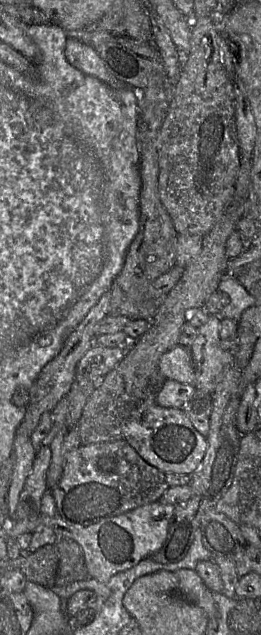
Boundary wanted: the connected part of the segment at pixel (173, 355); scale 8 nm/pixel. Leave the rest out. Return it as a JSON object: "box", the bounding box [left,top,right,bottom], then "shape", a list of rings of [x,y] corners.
{"box":[159,345,196,385],"shape":[[[177,345],[164,353],[159,368],[166,379],[195,385],[196,375],[190,348]]]}

